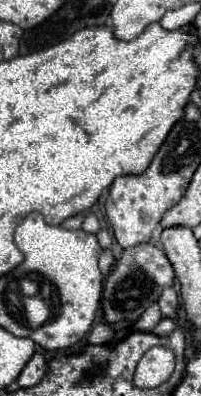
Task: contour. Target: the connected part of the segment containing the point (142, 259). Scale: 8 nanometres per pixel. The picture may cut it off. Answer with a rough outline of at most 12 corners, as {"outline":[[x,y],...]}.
{"outline":[[159,247],[125,249],[105,279],[107,323],[137,321],[175,283]]}

